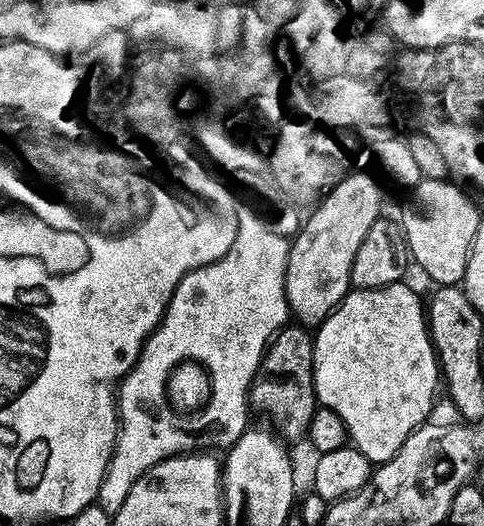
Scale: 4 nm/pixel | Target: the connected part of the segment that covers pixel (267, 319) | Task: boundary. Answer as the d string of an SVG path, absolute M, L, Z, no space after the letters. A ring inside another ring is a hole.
M246 204L239 207L239 225L237 226L237 238L233 238L233 246L217 262L201 266L197 270L187 272L181 278L177 290L171 296L171 301L167 307L167 313L163 316L154 332L148 336L143 343L143 352L139 356L139 361L131 368L131 371L123 377L117 388L117 411L119 413L119 435L115 437L115 453L111 456L111 461L107 467L107 473L103 479L103 485L99 491L99 500L112 500L116 505L125 502L129 490L133 490L133 482L137 478L144 476L157 462L167 460L171 456L182 456L188 452L198 452L200 450L226 450L241 438L243 432L248 431L247 412L249 413L248 392L251 384L254 383L257 373L260 371L260 364L263 360L264 352L281 328L288 323L289 311L287 307L285 292L286 262L289 258L291 245L288 237L281 234L273 234L269 226L264 222L262 216L254 207Z

